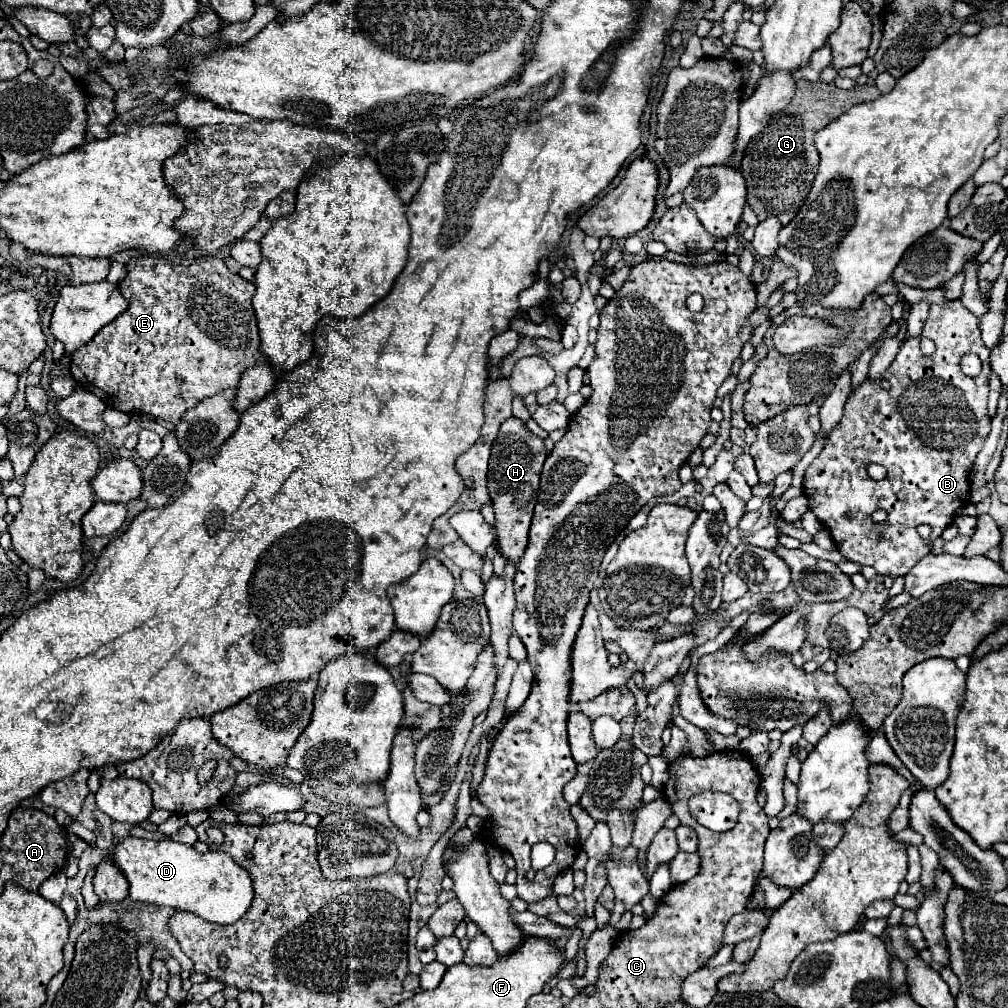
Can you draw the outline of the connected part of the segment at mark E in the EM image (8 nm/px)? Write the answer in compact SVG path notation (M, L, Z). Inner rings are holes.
M180 244L164 256L130 260L126 270L128 274L118 288L130 302L128 310L70 356L72 378L82 388L106 400L108 408L126 414L150 414L178 424L182 414L194 408L202 398L226 388L236 388L242 372L262 360L256 314L252 308L256 286L230 272L222 258L204 256L190 248L190 244Z

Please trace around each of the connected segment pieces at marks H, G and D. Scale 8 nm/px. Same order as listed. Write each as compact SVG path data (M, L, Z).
M508 418L500 426L500 432L492 444L492 456L490 456L490 468L488 468L488 490L490 490L494 514L496 514L496 526L494 526L496 540L498 540L498 548L504 554L504 558L508 562L514 560L514 564L518 564L518 560L522 558L522 552L526 550L526 544L528 544L528 530L530 530L530 522L532 522L532 514L534 514L534 504L536 504L538 486L540 486L540 472L542 472L546 456L548 456L548 450L544 446L544 440L534 436L526 428L526 424L518 418Z
M798 80L796 96L790 106L772 116L768 126L748 142L744 158L740 162L740 170L748 186L748 204L756 212L758 220L778 216L784 226L790 224L790 220L804 204L816 176L818 152L812 144L814 132L836 120L852 106L874 100L878 96L880 92L876 90L876 86L854 86L852 90L840 90L832 82L828 84L824 80Z
M126 838L118 844L112 858L130 882L132 900L140 900L140 902L148 902L156 906L170 906L176 910L186 910L214 924L234 924L238 918L244 916L244 912L250 908L252 898L254 898L252 878L248 870L238 866L226 852L210 850L210 852L200 854L190 844L182 844L174 840L156 842L156 840L144 840L144 838Z

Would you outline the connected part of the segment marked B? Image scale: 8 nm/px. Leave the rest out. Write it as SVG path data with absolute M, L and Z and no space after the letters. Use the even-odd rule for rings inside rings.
M960 300L932 304L922 336L936 344L936 352L932 356L922 356L920 338L908 336L880 382L866 378L856 390L852 390L844 406L842 420L830 432L822 454L804 472L804 494L810 502L810 510L830 532L840 554L862 566L872 566L878 574L892 578L906 576L914 564L930 554L928 548L932 548L932 542L954 520L956 512L968 504L968 472L990 434L986 404L988 376L992 370L988 364L988 348L980 338L978 318L966 310ZM968 352L974 352L982 360L982 372L978 378L968 378L960 370L960 358ZM868 464L884 466L888 476L882 482L874 482L866 472ZM876 510L888 512L886 522L876 524L872 520ZM920 524L928 524L932 528L928 540L922 540L916 532Z

